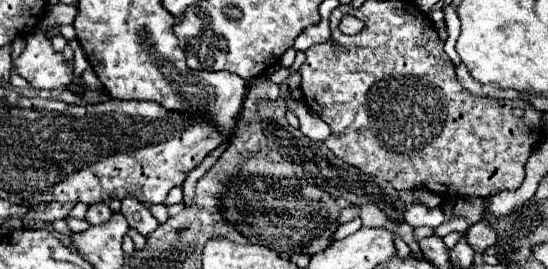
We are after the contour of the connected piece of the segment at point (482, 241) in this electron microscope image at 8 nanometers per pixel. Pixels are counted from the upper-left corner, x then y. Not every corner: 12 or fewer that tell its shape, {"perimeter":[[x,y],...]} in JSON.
{"perimeter":[[478,221],[466,231],[468,245],[482,253],[494,245],[498,235],[486,223]]}

